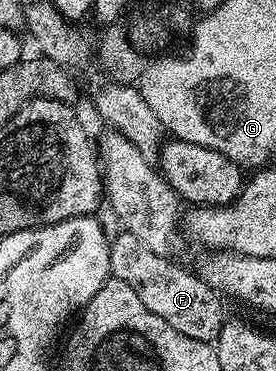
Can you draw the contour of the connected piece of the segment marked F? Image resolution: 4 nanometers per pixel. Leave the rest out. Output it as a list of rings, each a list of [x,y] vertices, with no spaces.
[[[120,232],[108,243],[110,252],[111,277],[122,280],[138,292],[138,300],[154,312],[154,316],[162,316],[170,328],[178,328],[182,336],[194,336],[194,340],[215,343],[220,337],[220,330],[224,327],[226,315],[220,307],[221,295],[213,290],[199,273],[183,270],[175,266],[171,257],[150,252],[134,237],[133,234]]]

